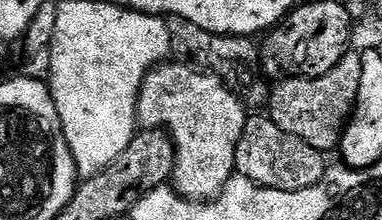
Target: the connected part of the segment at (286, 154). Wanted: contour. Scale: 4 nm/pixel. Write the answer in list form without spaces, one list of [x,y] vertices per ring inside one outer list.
[[[252,115],[242,131],[242,139],[238,139],[236,173],[250,179],[255,185],[261,185],[263,189],[302,191],[319,185],[324,178],[324,157],[321,150],[310,147],[310,143],[298,139],[298,135],[282,131],[282,127],[275,125],[271,117]]]

